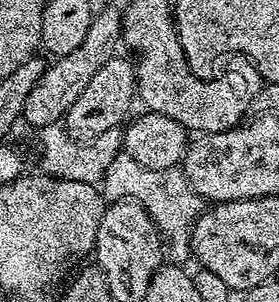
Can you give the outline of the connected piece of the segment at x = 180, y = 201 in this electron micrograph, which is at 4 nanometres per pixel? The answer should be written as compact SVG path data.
M120 153L107 164L105 174L99 183L101 197L106 203L124 202L126 200L137 202L150 216L150 220L163 235L167 243L167 250L173 253L172 261L185 264L191 258L191 235L193 226L203 209L203 199L191 188L189 179L180 169L156 170L143 168L143 164L135 164L131 156Z

